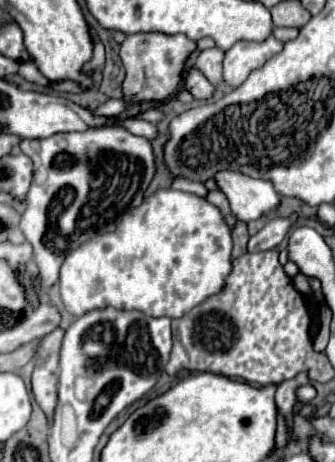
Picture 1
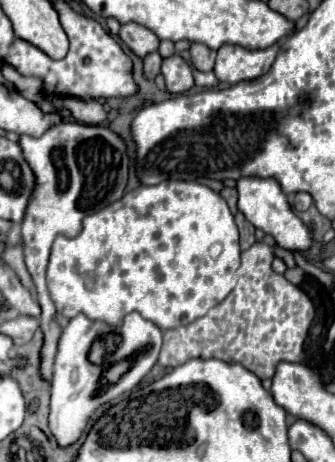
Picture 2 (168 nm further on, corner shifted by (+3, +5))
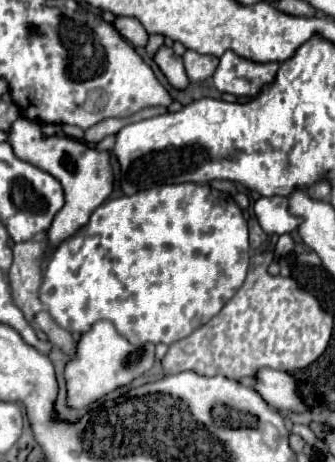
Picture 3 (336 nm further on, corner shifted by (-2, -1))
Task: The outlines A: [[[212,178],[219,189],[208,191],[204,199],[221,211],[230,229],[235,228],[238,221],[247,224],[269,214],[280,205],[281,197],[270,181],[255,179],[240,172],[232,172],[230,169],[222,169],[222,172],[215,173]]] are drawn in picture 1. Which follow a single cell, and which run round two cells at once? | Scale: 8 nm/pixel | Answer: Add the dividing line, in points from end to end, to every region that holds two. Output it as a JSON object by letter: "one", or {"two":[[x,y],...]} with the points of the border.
{"A":{"two":[[218,190],[226,197],[232,214],[238,220]]}}

